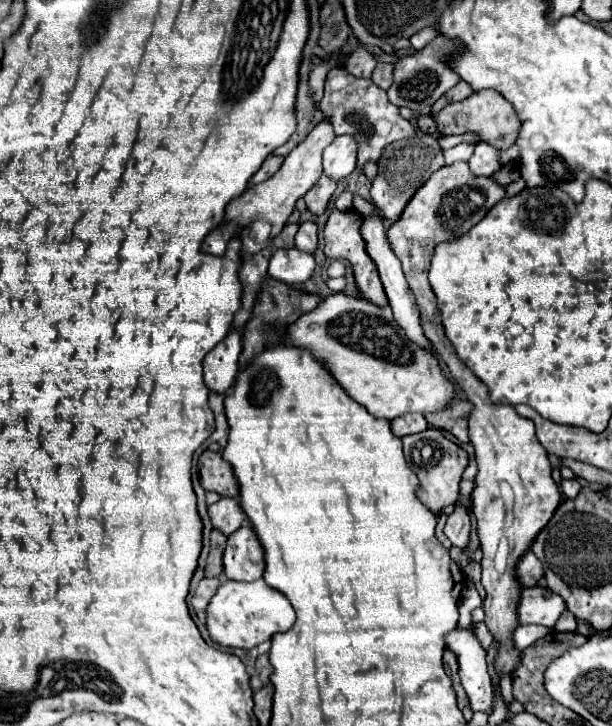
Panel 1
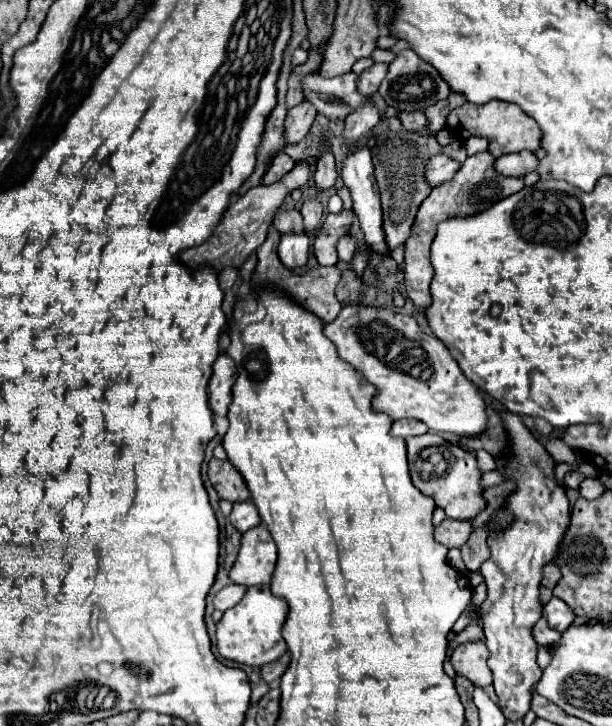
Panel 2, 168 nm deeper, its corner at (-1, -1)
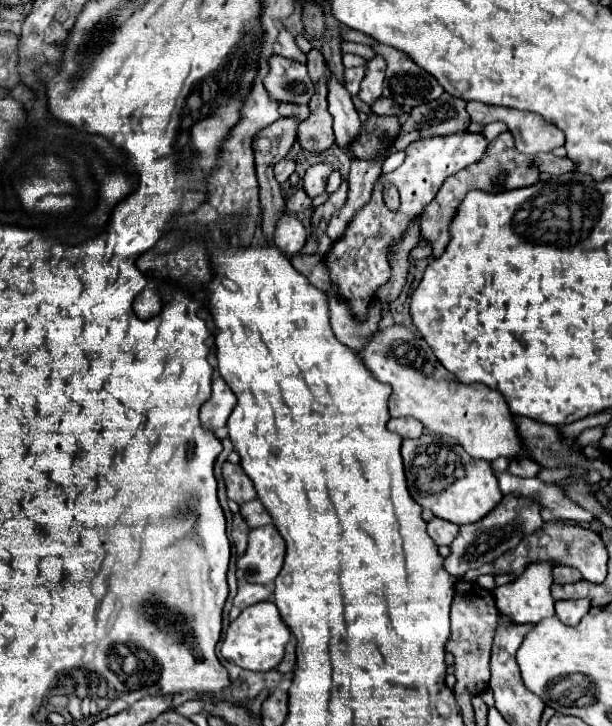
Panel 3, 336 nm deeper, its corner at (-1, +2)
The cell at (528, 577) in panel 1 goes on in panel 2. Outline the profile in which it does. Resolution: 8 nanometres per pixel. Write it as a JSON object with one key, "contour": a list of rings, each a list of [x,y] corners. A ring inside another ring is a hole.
{"contour":[[[549,564],[543,568],[543,586],[553,590],[559,580],[561,580],[561,570],[555,564]]]}

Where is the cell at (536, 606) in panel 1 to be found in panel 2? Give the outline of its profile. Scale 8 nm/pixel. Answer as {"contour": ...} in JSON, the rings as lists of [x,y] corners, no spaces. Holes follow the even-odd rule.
{"contour":[[[551,598],[545,604],[543,616],[549,620],[549,626],[555,628],[557,632],[565,632],[573,624],[573,620],[575,620],[575,612],[559,598]]]}

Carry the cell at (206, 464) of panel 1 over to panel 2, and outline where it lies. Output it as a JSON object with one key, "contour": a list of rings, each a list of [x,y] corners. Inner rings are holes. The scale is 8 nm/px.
{"contour":[[[213,458],[209,462],[209,478],[215,484],[217,494],[229,502],[245,502],[251,498],[251,492],[239,474],[239,470],[231,462],[223,462]]]}

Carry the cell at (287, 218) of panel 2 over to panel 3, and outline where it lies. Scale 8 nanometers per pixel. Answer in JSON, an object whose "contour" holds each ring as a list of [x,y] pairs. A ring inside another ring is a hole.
{"contour":[[[303,189],[295,191],[289,199],[287,199],[287,213],[293,213],[293,215],[299,215],[303,211],[311,209],[311,199],[307,197],[307,193]]]}

